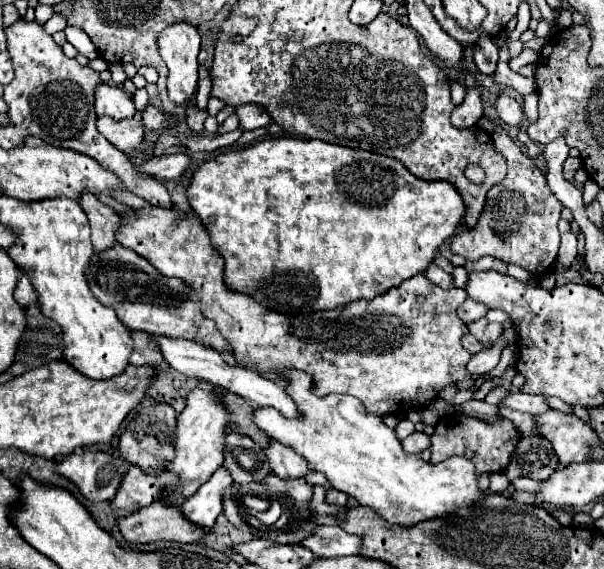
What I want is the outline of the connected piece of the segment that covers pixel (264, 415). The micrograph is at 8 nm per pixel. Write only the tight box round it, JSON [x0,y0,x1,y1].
[254,370,484,526]

